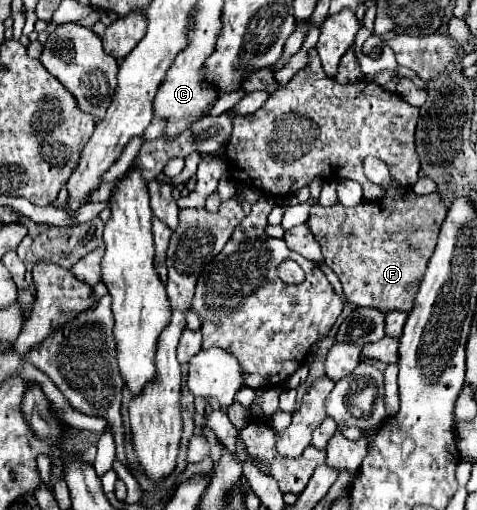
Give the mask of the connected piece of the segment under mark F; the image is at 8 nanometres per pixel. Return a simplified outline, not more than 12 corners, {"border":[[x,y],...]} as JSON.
{"border":[[389,181],[313,205],[349,303],[409,311],[447,207]]}

